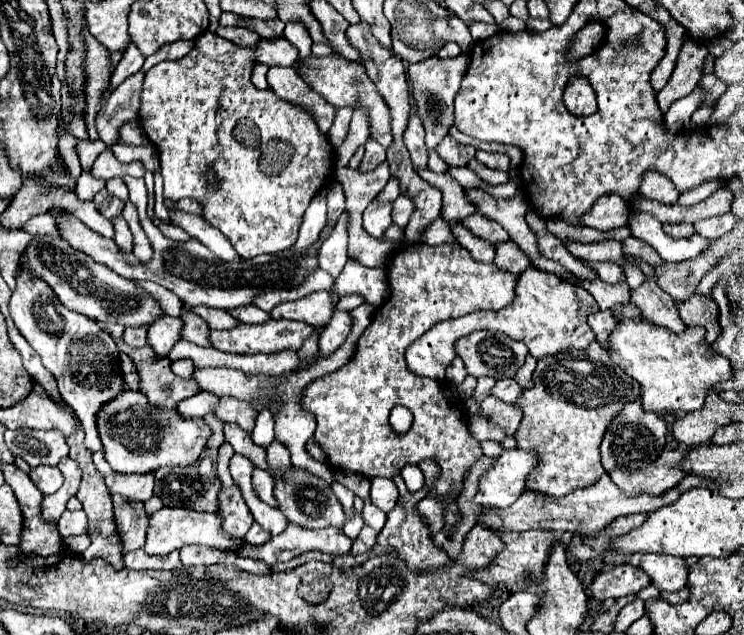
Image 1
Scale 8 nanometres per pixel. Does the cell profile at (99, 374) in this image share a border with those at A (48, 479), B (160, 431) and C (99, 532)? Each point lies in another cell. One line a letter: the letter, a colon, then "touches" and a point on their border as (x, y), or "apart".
A: apart
B: touches (98, 413)
C: touches (84, 436)

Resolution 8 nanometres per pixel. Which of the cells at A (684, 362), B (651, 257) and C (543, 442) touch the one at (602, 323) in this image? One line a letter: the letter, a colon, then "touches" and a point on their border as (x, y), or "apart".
A: touches (611, 333)
B: apart
C: touches (599, 343)

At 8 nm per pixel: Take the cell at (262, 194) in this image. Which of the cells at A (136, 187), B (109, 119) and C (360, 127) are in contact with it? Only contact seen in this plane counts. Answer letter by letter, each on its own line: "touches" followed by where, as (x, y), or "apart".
A: touches (266, 253)
B: touches (139, 97)
C: touches (335, 159)

